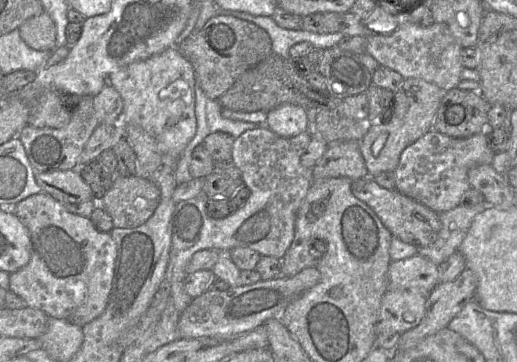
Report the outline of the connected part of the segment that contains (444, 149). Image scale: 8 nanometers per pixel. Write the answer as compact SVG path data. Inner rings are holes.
M430 129L402 151L394 170L395 189L438 214L449 211L460 204L464 193L471 187L469 169L480 164L491 164L494 155L486 132L454 138Z

